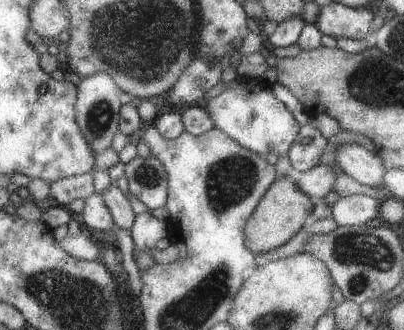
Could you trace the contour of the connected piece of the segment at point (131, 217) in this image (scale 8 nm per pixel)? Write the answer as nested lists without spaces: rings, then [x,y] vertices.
[[[117,181],[110,183],[106,190],[102,191],[103,199],[110,209],[116,227],[131,231],[134,226],[137,215],[133,213],[133,207],[129,203],[129,199],[125,197],[126,192],[125,182]]]

